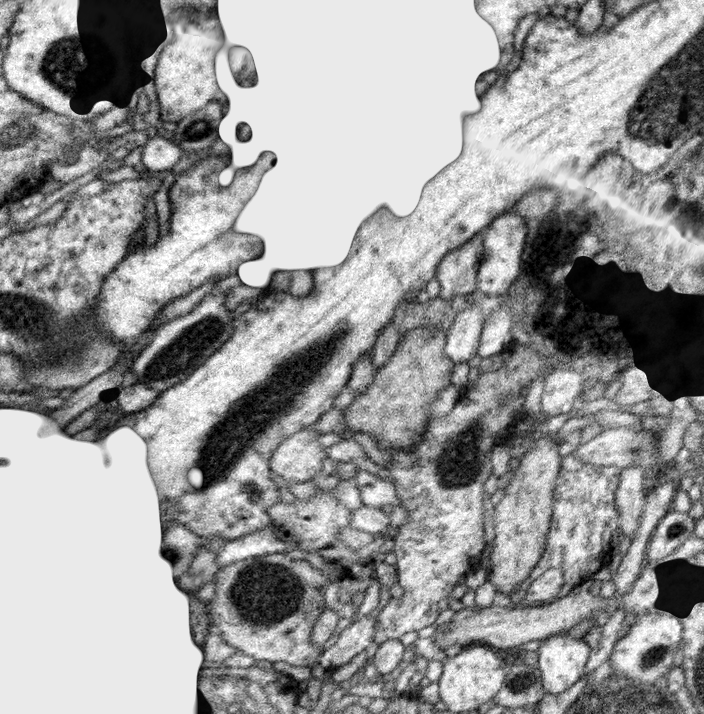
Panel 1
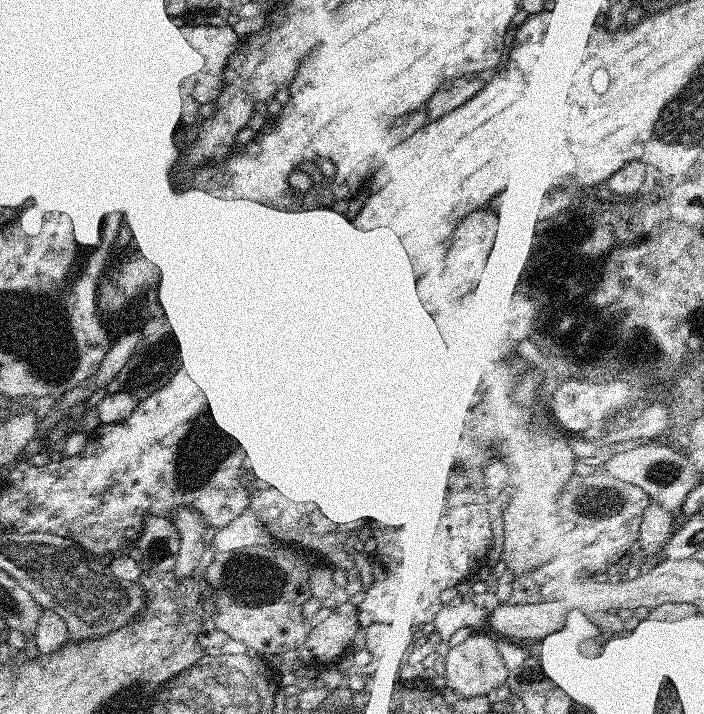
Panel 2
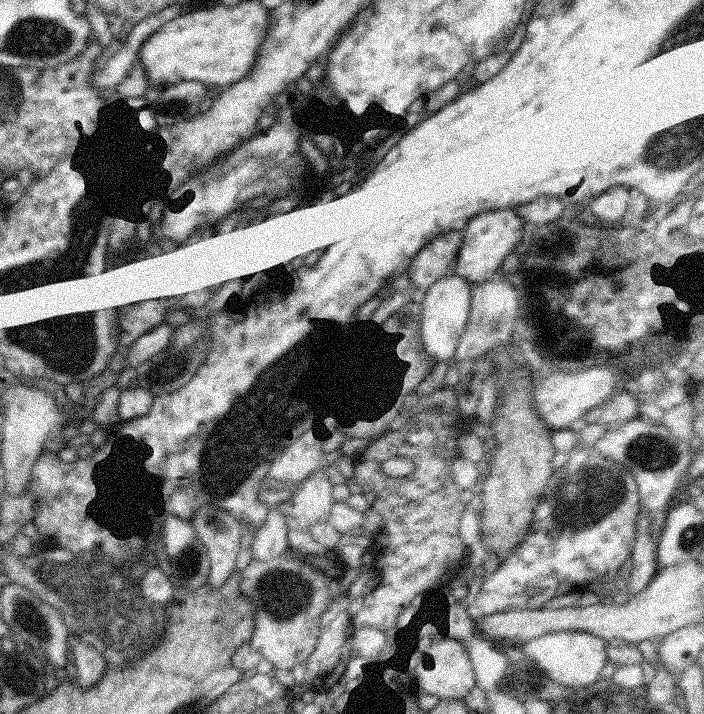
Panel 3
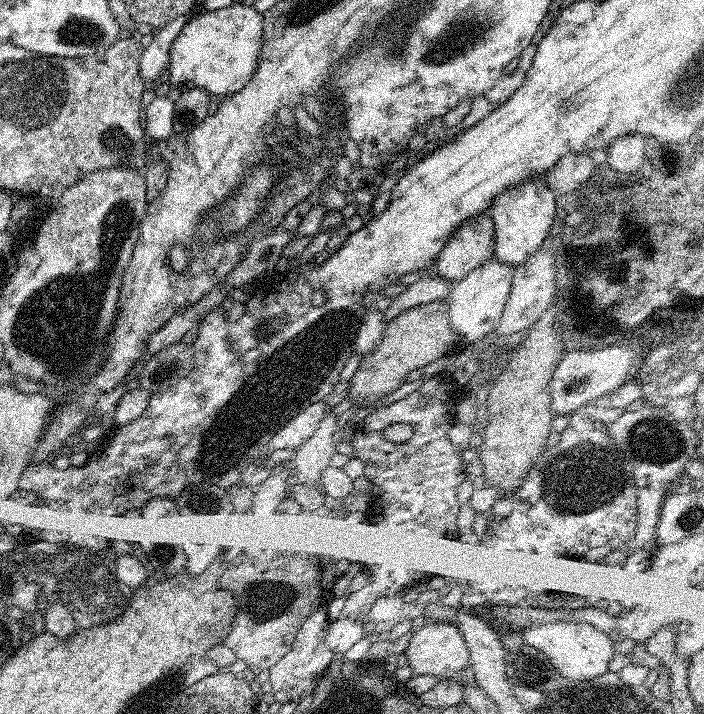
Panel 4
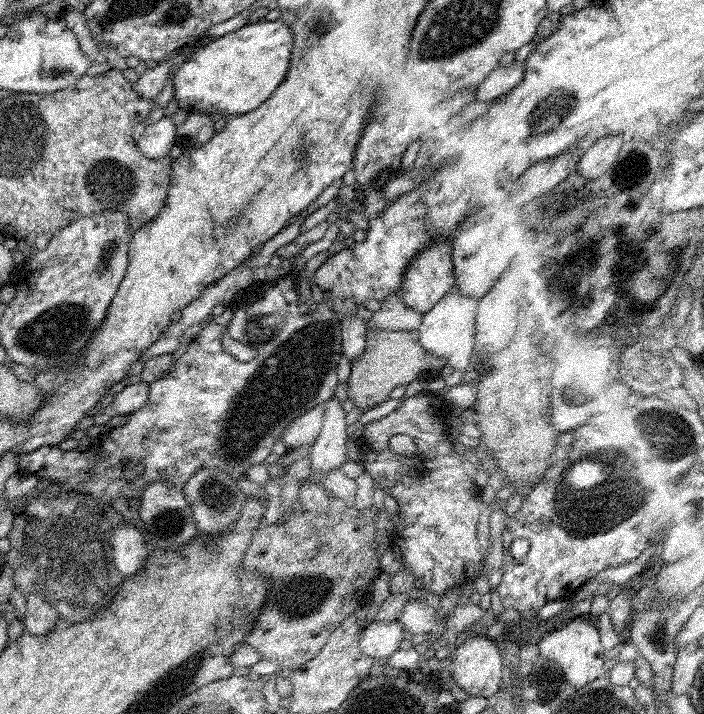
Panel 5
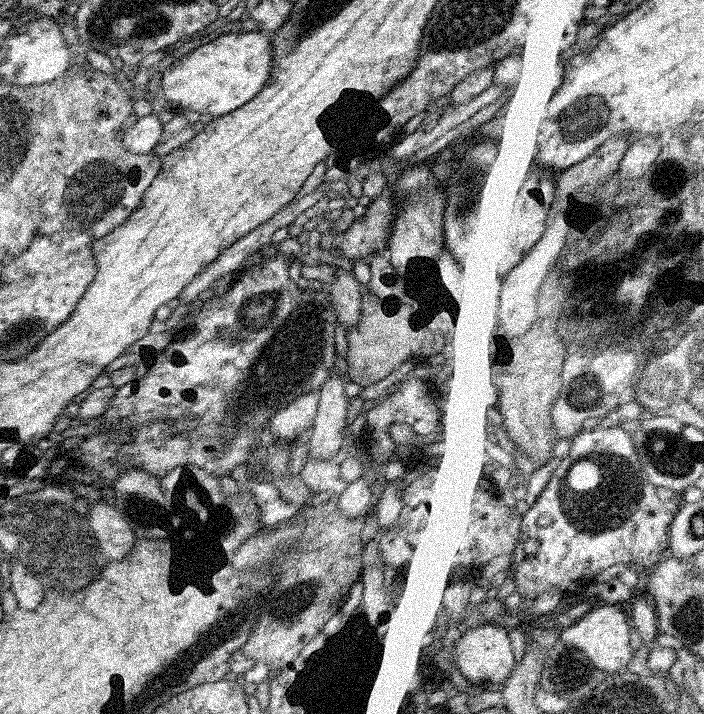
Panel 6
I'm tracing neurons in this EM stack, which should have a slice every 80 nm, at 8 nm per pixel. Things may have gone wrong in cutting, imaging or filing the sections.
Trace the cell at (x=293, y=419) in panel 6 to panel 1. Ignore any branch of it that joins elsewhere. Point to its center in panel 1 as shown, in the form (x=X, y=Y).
(x=299, y=459)

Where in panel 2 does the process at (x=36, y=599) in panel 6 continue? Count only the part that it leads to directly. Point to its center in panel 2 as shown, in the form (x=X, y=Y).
(x=52, y=633)

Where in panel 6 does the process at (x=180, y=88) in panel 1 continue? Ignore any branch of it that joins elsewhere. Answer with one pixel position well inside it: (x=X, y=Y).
(x=218, y=79)

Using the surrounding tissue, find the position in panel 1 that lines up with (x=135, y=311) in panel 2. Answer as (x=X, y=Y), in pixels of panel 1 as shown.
(x=154, y=310)

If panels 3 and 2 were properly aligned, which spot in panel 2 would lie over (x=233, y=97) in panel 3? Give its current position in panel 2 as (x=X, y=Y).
(x=216, y=119)

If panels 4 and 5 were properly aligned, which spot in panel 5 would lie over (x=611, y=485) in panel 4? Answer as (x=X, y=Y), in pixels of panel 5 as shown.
(x=628, y=499)

